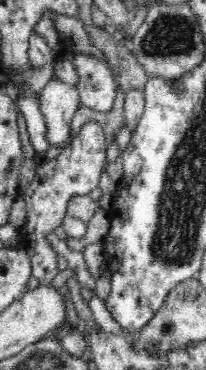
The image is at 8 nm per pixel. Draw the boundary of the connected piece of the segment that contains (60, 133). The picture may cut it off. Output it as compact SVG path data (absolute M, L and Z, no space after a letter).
M57 78L39 91L39 109L46 121L46 140L50 147L63 147L71 137L71 121L81 103L76 85Z

